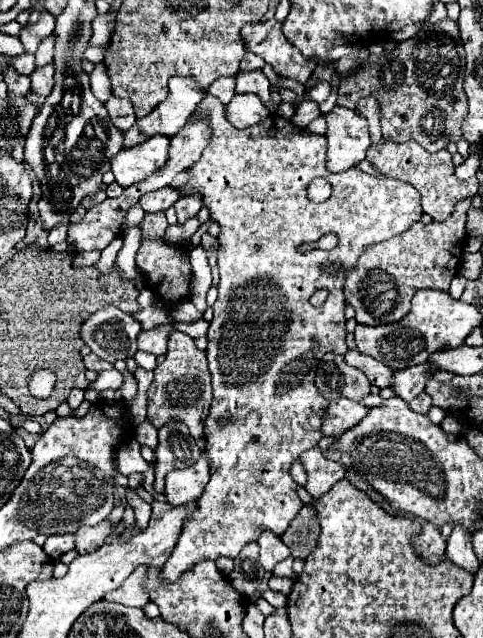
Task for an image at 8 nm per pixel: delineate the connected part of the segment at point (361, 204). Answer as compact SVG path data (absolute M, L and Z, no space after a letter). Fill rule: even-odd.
M207 95L199 105L197 109L193 111L193 115L189 117L189 121L195 121L195 119L207 119L209 123L209 129L211 129L211 139L203 151L203 157L189 169L191 177L189 181L177 189L179 197L185 197L185 195L199 195L203 199L203 205L209 209L209 215L211 219L221 227L221 233L219 233L219 251L217 251L217 257L219 257L219 299L215 301L213 305L213 321L209 325L209 331L207 331L207 339L209 339L209 345L207 345L207 361L209 361L209 373L211 373L211 381L213 381L213 403L211 403L211 411L205 419L205 447L203 451L207 453L207 459L209 459L209 467L211 467L211 479L203 491L203 495L197 499L197 505L195 505L195 511L189 513L185 517L185 523L183 523L183 531L179 535L179 541L173 549L173 553L169 555L167 563L163 565L161 569L161 579L165 583L173 583L177 581L185 571L189 571L189 567L193 567L195 563L199 561L205 561L205 559L219 559L219 557L229 557L229 559L235 559L241 549L251 543L251 541L257 541L261 531L271 531L275 535L283 535L285 529L289 527L289 523L293 521L293 517L299 513L299 509L303 507L303 501L299 499L297 495L297 483L293 481L289 469L295 461L299 461L301 453L307 451L307 449L313 449L317 447L319 439L323 437L323 431L321 431L321 425L323 425L323 417L327 413L327 407L329 407L329 401L317 391L315 387L315 371L317 371L317 363L323 359L325 353L339 353L339 355L345 355L347 351L347 345L345 345L345 337L347 337L347 329L345 329L345 297L343 297L343 277L345 273L349 273L349 269L355 267L359 255L363 249L367 249L369 245L377 243L377 241L385 241L393 235L399 235L401 231L407 231L415 221L421 219L423 215L423 209L421 209L421 195L417 193L415 187L399 181L399 179L381 179L381 177L373 177L373 175L367 175L359 169L349 169L345 173L329 173L327 167L325 167L325 137L321 135L315 135L315 133L309 133L305 129L299 129L293 121L277 115L277 113L271 113L269 119L263 119L261 123L253 125L253 127L247 127L247 129L235 129L227 117L225 117L225 109L223 109L223 103L213 97L213 95ZM315 177L323 177L331 183L331 197L323 203L313 203L309 197L307 197L307 187L309 183L315 179ZM325 233L333 233L337 237L337 247L331 249L331 251L321 251L321 249L315 249L311 253L299 253L297 247L303 245L303 243L313 243L313 241L319 241ZM321 263L339 263L341 269L337 269L335 275L329 275L325 273L323 269L319 269ZM317 289L327 289L329 291L329 297L323 305L319 307L313 307L309 303L311 295L317 291Z

